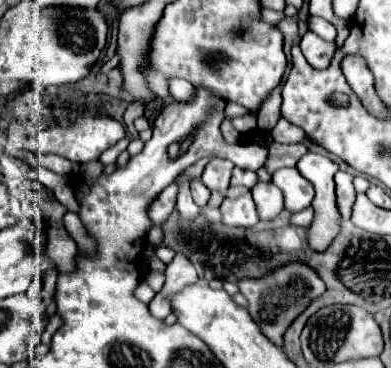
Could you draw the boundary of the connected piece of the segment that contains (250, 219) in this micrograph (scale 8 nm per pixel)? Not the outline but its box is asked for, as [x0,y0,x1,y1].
[221,186,259,228]

